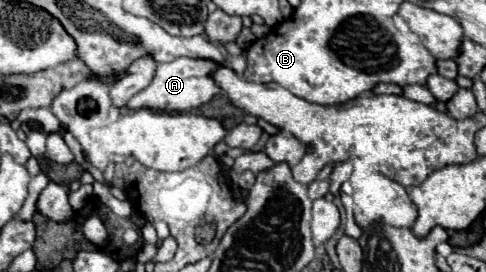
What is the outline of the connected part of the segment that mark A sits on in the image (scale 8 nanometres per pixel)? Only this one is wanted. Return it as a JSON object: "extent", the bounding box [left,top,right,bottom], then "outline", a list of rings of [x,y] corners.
{"extent":[128,58,220,112],"outline":[[[176,58],[168,64],[158,64],[150,86],[138,92],[134,98],[130,98],[128,108],[130,110],[152,108],[152,110],[162,110],[162,112],[182,112],[198,108],[210,102],[220,92],[220,88],[208,76],[212,70],[214,70],[214,62],[194,60],[194,58]]]}

